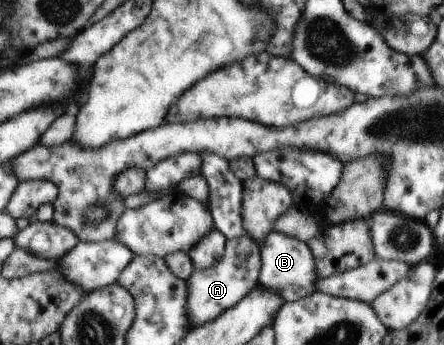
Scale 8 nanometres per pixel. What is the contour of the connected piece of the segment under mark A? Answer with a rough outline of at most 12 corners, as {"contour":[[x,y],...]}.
{"contour":[[252,238],[228,240],[212,269],[187,279],[194,327],[218,319],[258,287]]}

